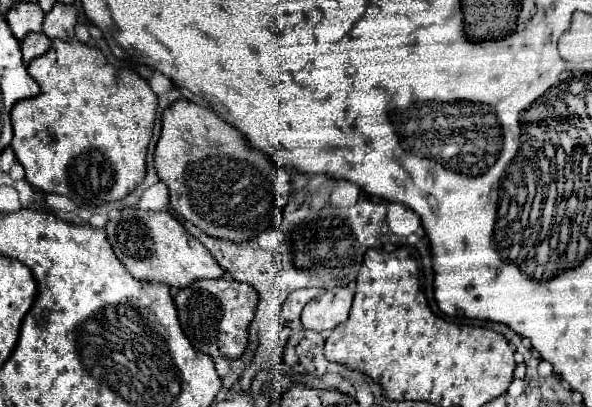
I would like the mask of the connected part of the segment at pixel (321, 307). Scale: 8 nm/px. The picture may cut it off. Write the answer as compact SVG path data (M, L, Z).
M347 285L347 287L329 289L325 291L325 295L309 301L301 313L303 327L323 333L345 323L349 317L353 295L355 295L355 287Z

